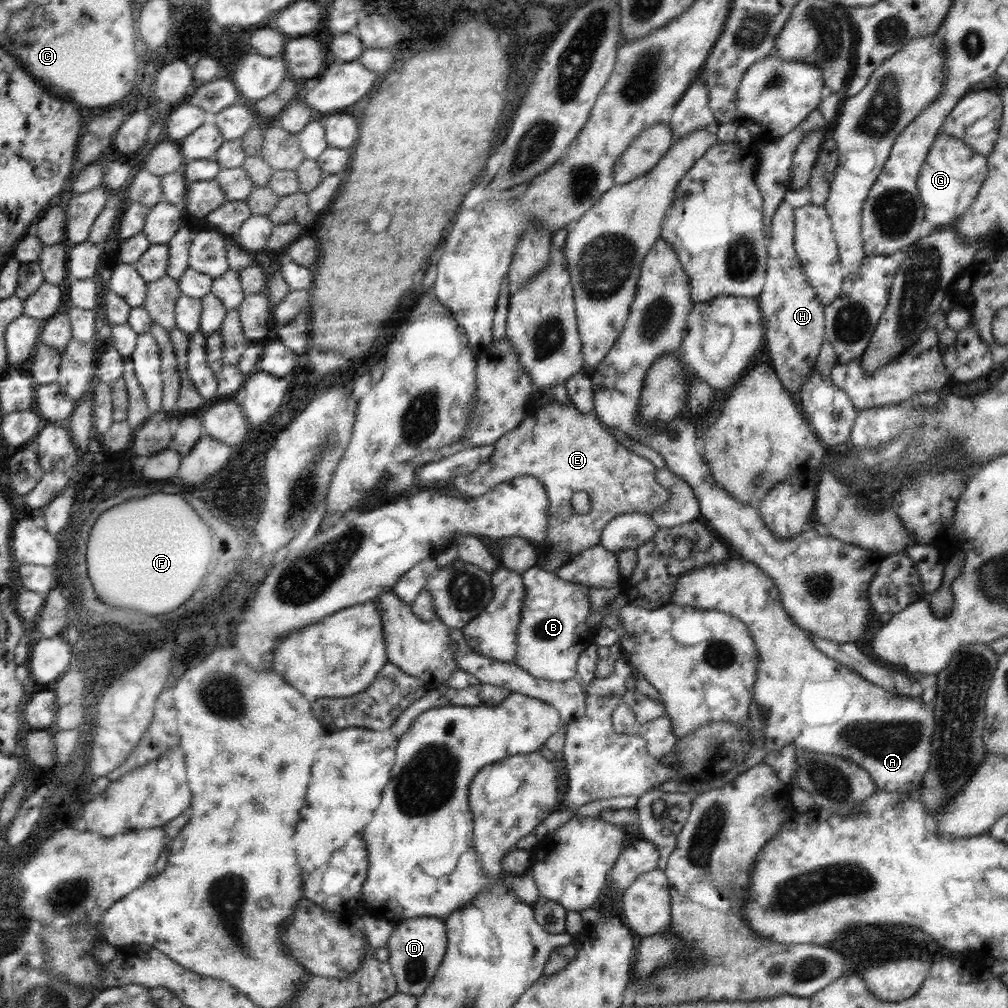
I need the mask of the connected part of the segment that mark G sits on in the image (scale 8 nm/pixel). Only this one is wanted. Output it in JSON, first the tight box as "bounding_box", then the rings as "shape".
{"bounding_box":[918,133,988,227],"shape":[[[939,133],[928,151],[925,163],[919,170],[918,192],[926,220],[936,227],[950,227],[964,215],[977,198],[988,174],[987,157],[978,154],[966,144]]]}

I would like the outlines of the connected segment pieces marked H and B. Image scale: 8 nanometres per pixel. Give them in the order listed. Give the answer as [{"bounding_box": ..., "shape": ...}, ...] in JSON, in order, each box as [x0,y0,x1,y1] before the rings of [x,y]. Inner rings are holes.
[{"bounding_box":[756,199,825,396],"shape":[[[784,199],[772,217],[766,276],[761,293],[756,298],[759,299],[764,320],[766,348],[772,358],[771,365],[784,388],[795,396],[816,369],[817,356],[825,341],[825,307],[821,305],[817,292],[802,270],[794,248],[794,210]]]},{"bounding_box":[514,564,593,682],"shape":[[[537,564],[521,574],[524,602],[516,634],[514,662],[528,674],[546,681],[563,682],[577,677],[577,660],[592,643],[593,632],[586,627],[590,613],[590,587],[568,583],[555,572],[542,570]]]}]

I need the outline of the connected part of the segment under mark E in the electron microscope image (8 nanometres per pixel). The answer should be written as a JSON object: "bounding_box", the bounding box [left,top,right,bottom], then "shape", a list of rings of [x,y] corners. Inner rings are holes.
{"bounding_box":[444,399,669,559],"shape":[[[568,399],[566,405],[560,406],[556,402],[550,402],[536,408],[514,430],[503,434],[502,438],[494,442],[493,453],[486,462],[480,463],[476,470],[464,476],[454,477],[444,494],[453,494],[460,498],[478,498],[503,482],[524,474],[533,476],[544,485],[549,502],[546,536],[542,543],[536,544],[540,559],[543,554],[548,555],[548,551],[552,554],[552,550],[566,550],[576,556],[599,545],[603,528],[612,518],[622,513],[648,514],[666,504],[669,490],[658,482],[656,472],[657,469],[653,467],[652,462],[628,450],[608,433],[608,426],[601,422],[595,410],[584,414]],[[575,492],[587,492],[590,495],[590,512],[583,515],[575,513],[572,506],[572,495]]]}

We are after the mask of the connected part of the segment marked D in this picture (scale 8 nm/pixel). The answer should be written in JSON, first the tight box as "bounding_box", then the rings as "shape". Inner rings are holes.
{"bounding_box":[387,916,447,996],"shape":[[[433,916],[402,919],[396,923],[387,942],[389,959],[399,992],[420,996],[433,981],[447,949],[447,934],[443,919]]]}

